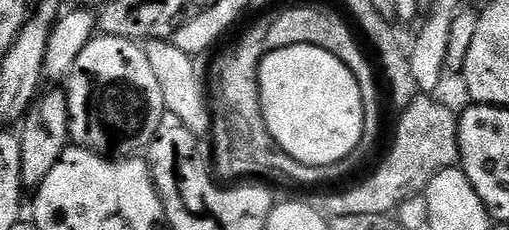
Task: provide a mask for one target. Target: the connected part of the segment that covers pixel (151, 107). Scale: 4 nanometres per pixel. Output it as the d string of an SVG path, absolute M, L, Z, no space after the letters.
M97 34L89 41L86 49L78 53L78 61L74 61L74 69L67 77L66 94L71 142L77 147L89 147L99 155L132 157L143 152L154 141L158 125L162 125L162 117L166 114L162 88L158 85L158 77L150 65L150 57L146 57L139 42L122 37Z

